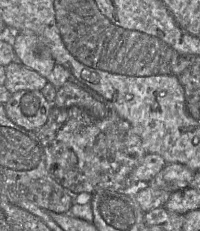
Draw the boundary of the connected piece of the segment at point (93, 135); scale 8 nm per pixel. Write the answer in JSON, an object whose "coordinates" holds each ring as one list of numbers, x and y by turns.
{"coordinates":[[52,106,47,122,36,133,44,150,49,174,72,194,88,193,84,195,85,202,90,202,91,195,101,189,124,190,128,185,130,173,146,155,139,135,131,124,115,111,109,111,103,118,95,118,77,106,69,108]]}

